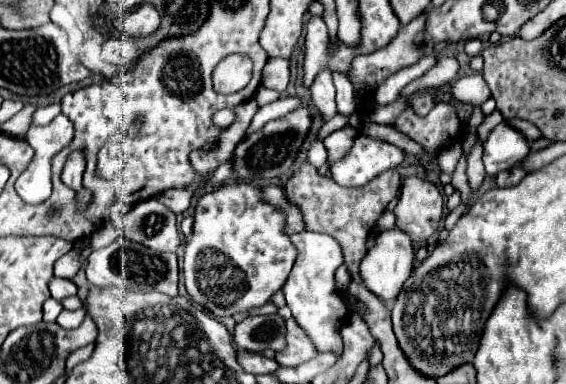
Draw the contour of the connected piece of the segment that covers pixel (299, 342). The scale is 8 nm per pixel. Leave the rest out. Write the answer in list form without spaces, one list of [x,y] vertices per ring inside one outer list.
[[[289,318],[285,324],[287,324],[287,346],[285,350],[277,352],[275,360],[287,368],[309,362],[317,354],[315,344],[311,342],[309,336],[305,336],[307,332],[297,322],[293,322],[293,318]]]

